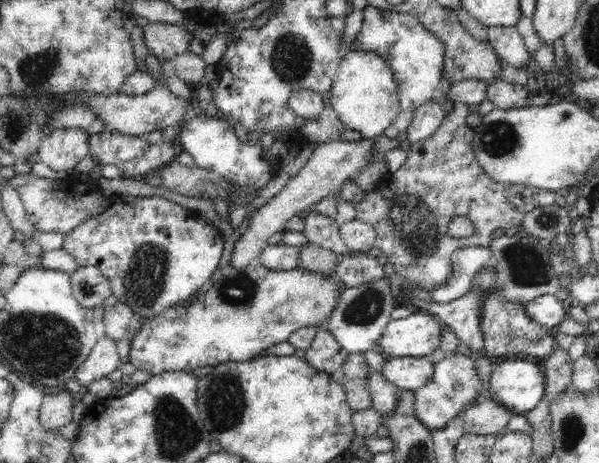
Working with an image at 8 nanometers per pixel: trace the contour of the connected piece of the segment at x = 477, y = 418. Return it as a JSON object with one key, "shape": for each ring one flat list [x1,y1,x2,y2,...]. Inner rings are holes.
{"shape":[[485,398,463,411,462,426,465,433,503,435,509,432,507,423,511,415,505,406]]}

